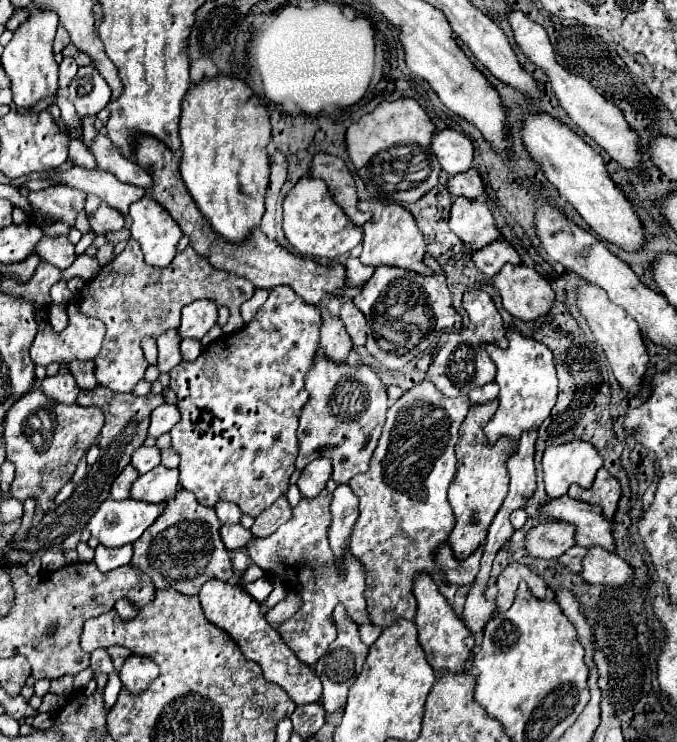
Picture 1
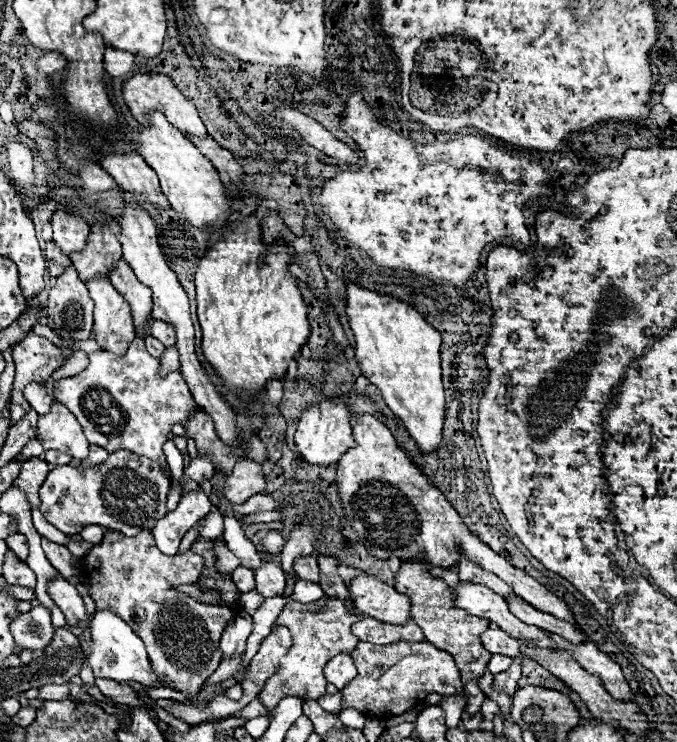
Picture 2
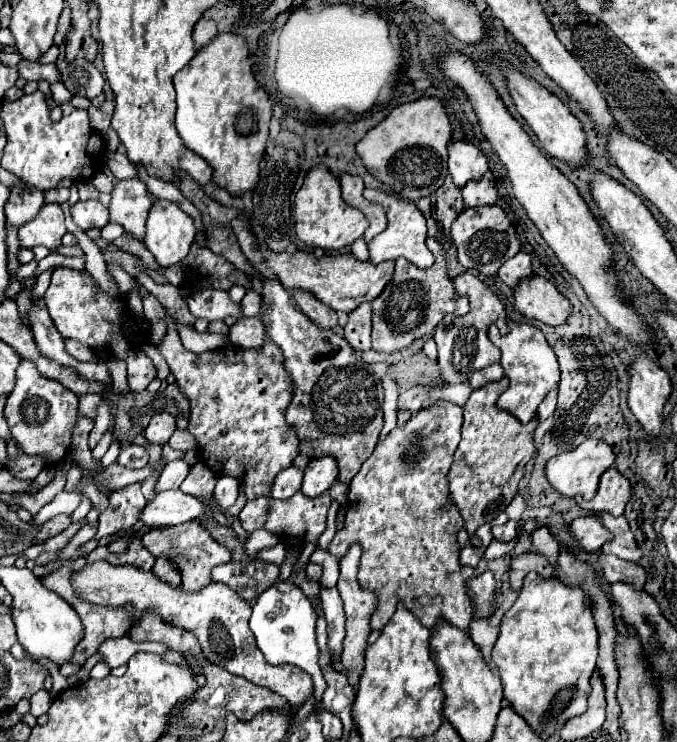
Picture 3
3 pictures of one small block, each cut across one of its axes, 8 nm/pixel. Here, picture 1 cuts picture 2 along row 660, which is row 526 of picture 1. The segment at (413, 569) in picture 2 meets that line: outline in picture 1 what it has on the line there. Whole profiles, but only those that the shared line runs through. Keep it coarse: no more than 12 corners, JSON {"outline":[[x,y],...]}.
{"outline":[[496,398],[460,426],[460,462],[448,488],[456,560],[484,542],[508,494],[510,440],[482,428]]}

